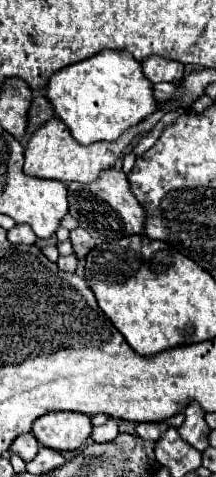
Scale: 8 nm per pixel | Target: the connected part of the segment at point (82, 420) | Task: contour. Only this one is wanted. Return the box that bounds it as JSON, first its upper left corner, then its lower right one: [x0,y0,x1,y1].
[33,413,91,451]

